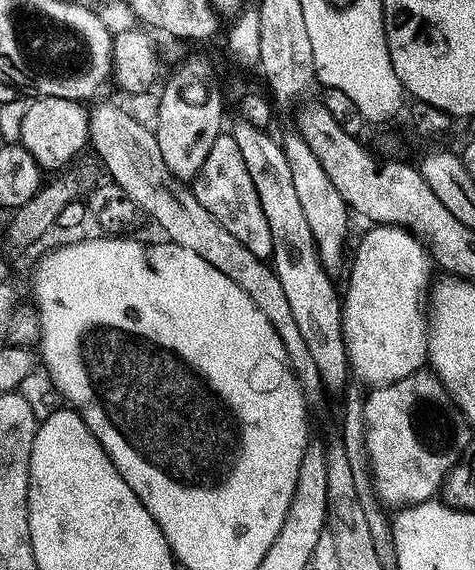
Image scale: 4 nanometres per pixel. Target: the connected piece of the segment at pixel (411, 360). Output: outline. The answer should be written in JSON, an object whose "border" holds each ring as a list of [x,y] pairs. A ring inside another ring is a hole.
{"border":[[[402,226],[369,228],[353,254],[353,267],[349,270],[349,287],[343,290],[342,332],[345,334],[346,352],[354,375],[370,387],[395,384],[403,376],[411,376],[426,365],[428,354],[429,324],[423,303],[431,286],[429,278],[431,255],[420,238]]]}

